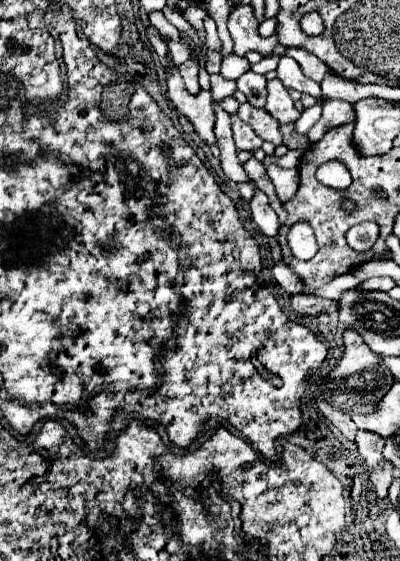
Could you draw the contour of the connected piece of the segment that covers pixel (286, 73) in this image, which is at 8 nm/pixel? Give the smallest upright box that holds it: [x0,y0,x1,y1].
[277,56,321,100]

